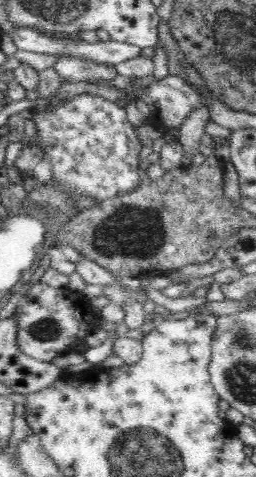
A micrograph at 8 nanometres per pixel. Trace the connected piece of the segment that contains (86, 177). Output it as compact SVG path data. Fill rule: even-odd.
M80 94L49 110L32 111L37 125L35 138L25 147L40 147L51 158L51 178L75 199L95 197L107 201L129 193L140 184L139 154L142 144L126 109L99 95Z

